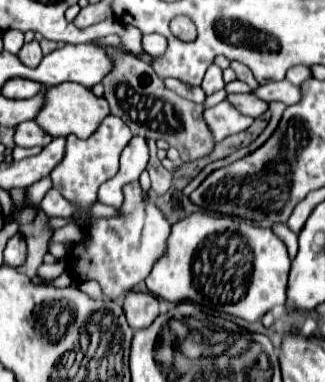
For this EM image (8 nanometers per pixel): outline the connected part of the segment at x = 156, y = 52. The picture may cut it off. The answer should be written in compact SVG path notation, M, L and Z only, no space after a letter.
M144 35L144 37L142 37L142 47L144 47L144 51L146 51L148 55L160 57L160 55L166 51L168 41L166 41L166 37L162 37L162 35Z

